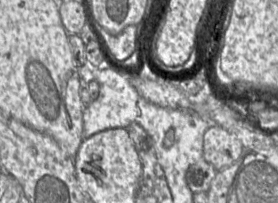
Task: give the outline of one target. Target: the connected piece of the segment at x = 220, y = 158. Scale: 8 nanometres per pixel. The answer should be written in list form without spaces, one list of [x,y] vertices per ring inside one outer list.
[[[211,124],[203,137],[203,158],[217,171],[232,165],[244,151],[241,141],[220,125]]]

